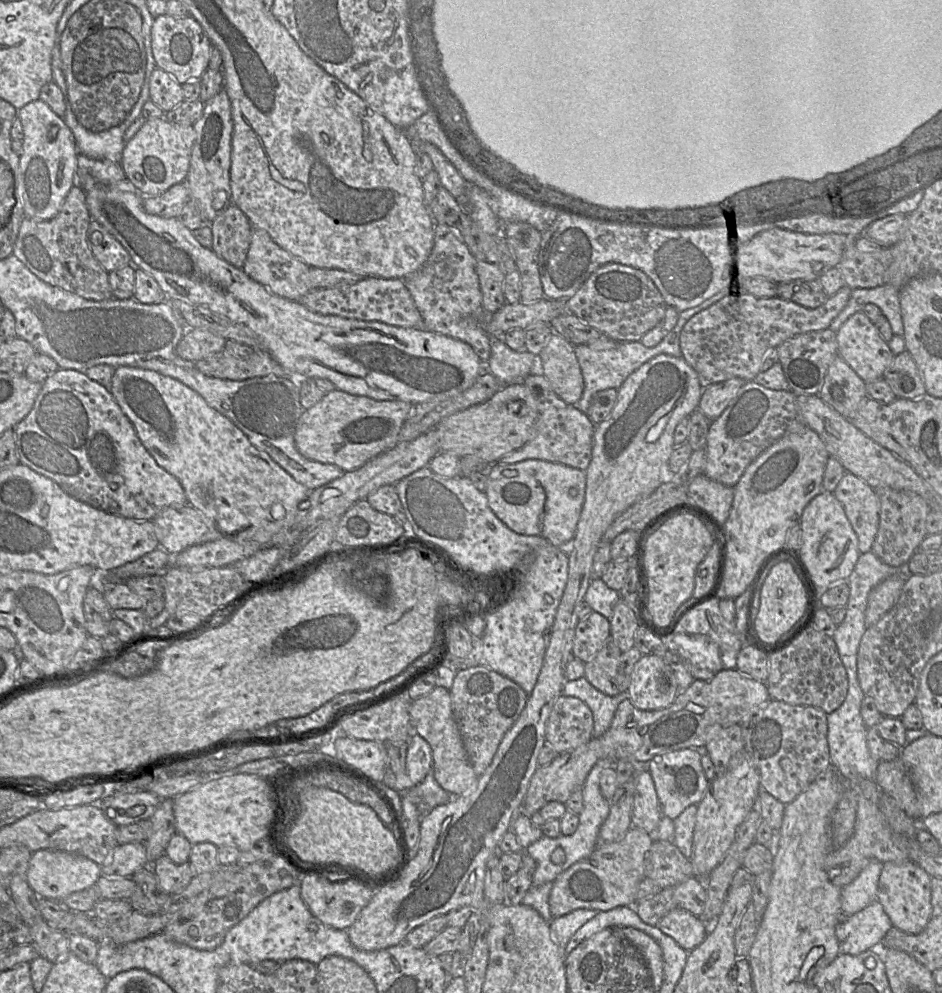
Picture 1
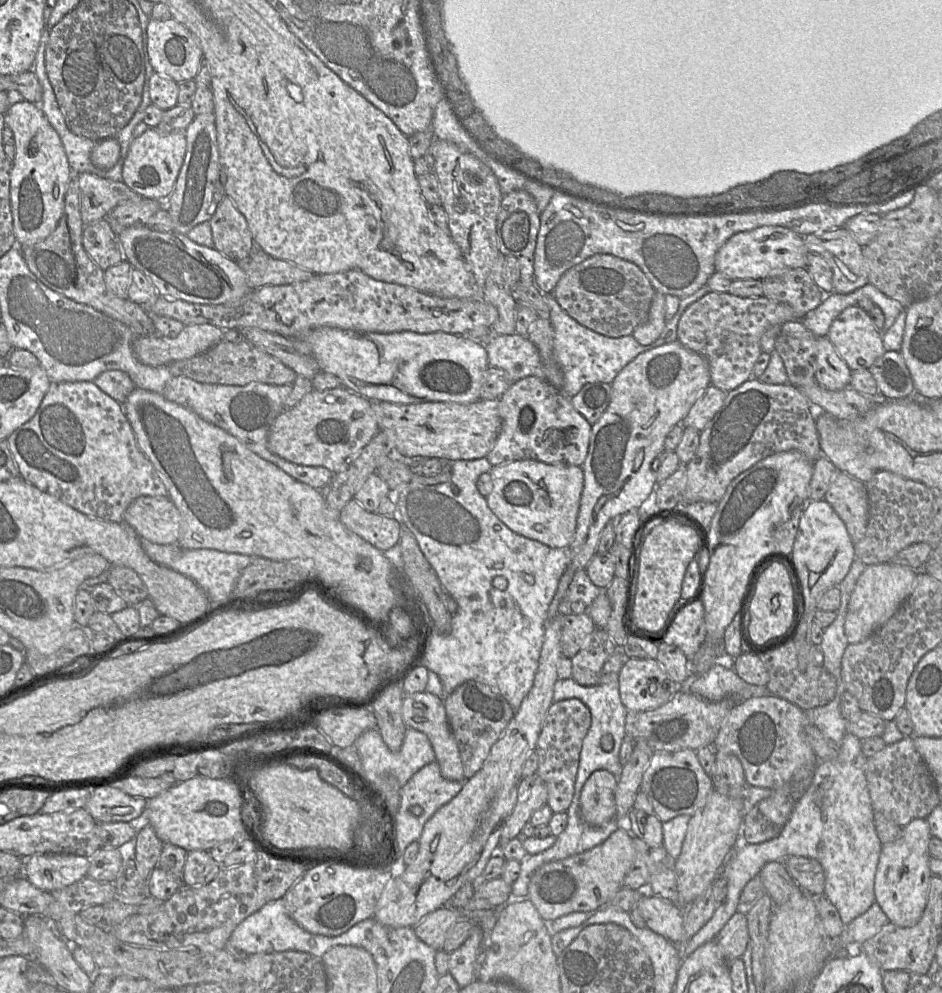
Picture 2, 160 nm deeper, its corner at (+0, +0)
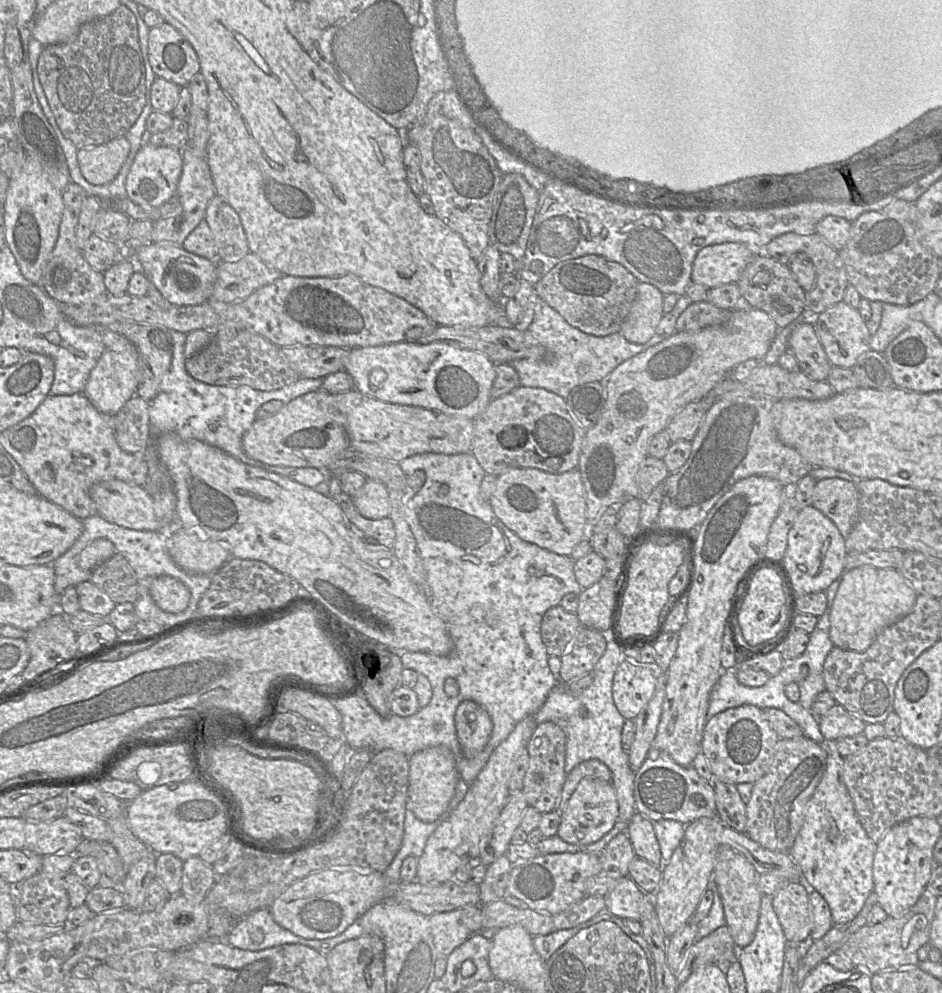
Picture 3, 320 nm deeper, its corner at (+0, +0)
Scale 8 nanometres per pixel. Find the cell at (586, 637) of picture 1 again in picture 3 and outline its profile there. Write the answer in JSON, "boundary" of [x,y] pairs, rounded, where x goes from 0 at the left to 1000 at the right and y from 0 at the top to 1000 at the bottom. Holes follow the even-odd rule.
{"boundary":[[[594,609],[583,613],[574,626],[574,640],[582,660],[597,662],[618,631],[611,617],[604,617]]]}

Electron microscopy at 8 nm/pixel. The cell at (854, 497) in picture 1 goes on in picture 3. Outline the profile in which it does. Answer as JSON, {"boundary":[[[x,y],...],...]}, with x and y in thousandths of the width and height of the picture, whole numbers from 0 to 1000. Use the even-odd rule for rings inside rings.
{"boundary":[[[893,481],[867,484],[862,507],[879,521],[898,543],[911,521],[912,495],[910,487]]]}

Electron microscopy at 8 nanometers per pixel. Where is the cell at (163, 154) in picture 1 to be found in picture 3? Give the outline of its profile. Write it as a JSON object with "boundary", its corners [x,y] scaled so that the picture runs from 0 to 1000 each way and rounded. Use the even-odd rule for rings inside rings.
{"boundary":[[[153,145],[145,153],[134,180],[135,198],[151,209],[167,209],[187,196],[193,175],[193,153],[179,148]]]}

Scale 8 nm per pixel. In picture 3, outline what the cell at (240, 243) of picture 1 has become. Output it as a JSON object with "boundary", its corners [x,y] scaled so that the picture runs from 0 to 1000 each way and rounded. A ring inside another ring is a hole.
{"boundary":[[[228,196],[224,200],[219,209],[218,222],[227,239],[230,262],[249,264],[265,254],[255,219],[238,199]]]}

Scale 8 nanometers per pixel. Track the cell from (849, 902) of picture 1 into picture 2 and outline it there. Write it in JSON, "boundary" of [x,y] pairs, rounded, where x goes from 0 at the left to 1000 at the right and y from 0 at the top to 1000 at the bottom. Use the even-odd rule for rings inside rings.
{"boundary":[[[898,738],[890,752],[889,762],[867,769],[861,791],[843,811],[826,843],[807,850],[794,850],[783,844],[780,855],[764,878],[772,888],[771,905],[762,911],[755,925],[722,953],[725,963],[759,947],[775,924],[785,917],[787,898],[792,890],[820,867],[831,868],[840,862],[867,866],[876,879],[874,901],[886,912],[897,933],[926,912],[936,849],[928,831],[928,816],[917,775],[919,766],[914,745]]]}

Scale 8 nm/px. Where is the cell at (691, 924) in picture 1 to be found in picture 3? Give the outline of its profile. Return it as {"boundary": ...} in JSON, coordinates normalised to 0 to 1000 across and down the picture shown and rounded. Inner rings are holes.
{"boundary":[[[668,883],[660,884],[653,894],[644,901],[643,915],[653,922],[674,927],[679,925],[679,907],[684,899]]]}

